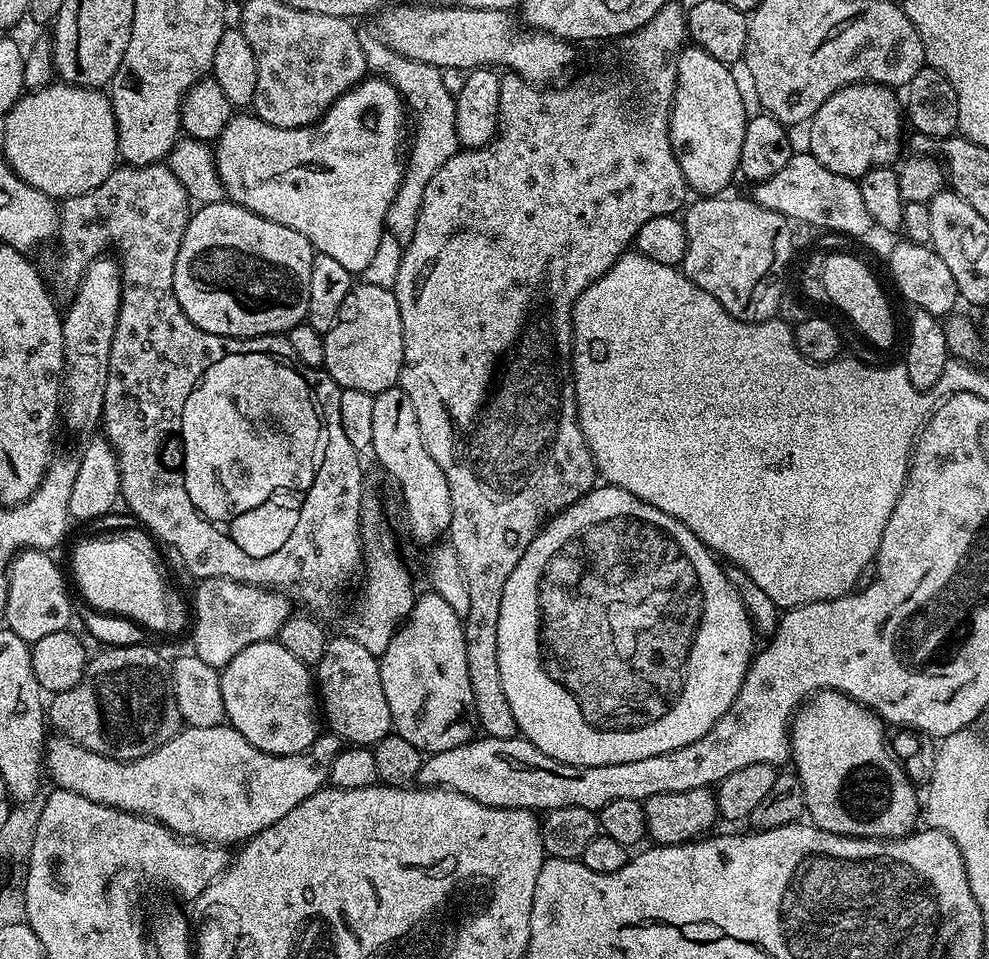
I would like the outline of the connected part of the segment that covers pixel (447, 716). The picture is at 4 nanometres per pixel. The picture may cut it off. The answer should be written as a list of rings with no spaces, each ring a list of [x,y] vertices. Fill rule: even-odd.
[[[428,590],[417,595],[410,614],[390,638],[390,646],[378,658],[382,691],[390,705],[394,732],[412,742],[424,754],[454,750],[474,738],[476,707],[470,690],[470,670],[466,670],[464,622],[437,592]]]

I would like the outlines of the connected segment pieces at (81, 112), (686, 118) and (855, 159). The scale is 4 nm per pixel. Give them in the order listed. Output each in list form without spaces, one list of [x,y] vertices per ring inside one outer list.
[[[53,82],[45,88],[28,90],[21,95],[15,106],[3,117],[4,148],[6,162],[22,178],[30,182],[34,190],[51,196],[57,202],[69,200],[71,196],[86,194],[102,182],[118,166],[118,134],[111,99],[103,91],[94,88],[76,88],[72,84]]]
[[[685,47],[678,58],[668,137],[689,189],[701,197],[723,193],[727,189],[724,187],[738,176],[742,138],[746,138],[750,112],[744,109],[744,96],[732,71],[718,58],[710,58],[704,48]]]
[[[851,84],[826,98],[807,125],[807,151],[811,152],[826,170],[858,178],[871,168],[882,168],[897,163],[900,139],[906,132],[906,116],[893,89],[884,84]]]

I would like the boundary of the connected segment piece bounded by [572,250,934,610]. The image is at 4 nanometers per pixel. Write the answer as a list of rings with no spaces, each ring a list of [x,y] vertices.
[[[629,250],[620,256],[612,269],[605,276],[593,282],[589,288],[582,290],[582,294],[574,302],[572,307],[572,380],[576,383],[578,422],[588,443],[588,449],[592,452],[599,479],[607,482],[613,488],[621,488],[634,494],[642,502],[662,510],[662,514],[670,514],[674,518],[678,518],[678,522],[685,524],[721,561],[746,570],[746,574],[750,574],[750,578],[754,578],[755,584],[781,610],[801,608],[804,604],[822,604],[825,600],[838,600],[847,597],[855,589],[855,583],[861,569],[876,559],[876,551],[882,542],[882,530],[886,530],[886,522],[890,522],[890,514],[894,514],[894,506],[902,494],[904,483],[908,480],[908,466],[912,459],[912,449],[920,435],[921,428],[928,423],[928,417],[931,416],[934,407],[933,393],[931,391],[919,392],[914,386],[914,382],[910,382],[903,363],[896,362],[889,368],[879,368],[876,364],[863,364],[860,360],[844,361],[844,358],[837,358],[830,361],[829,364],[815,364],[813,360],[809,360],[798,350],[792,337],[792,328],[789,325],[784,325],[780,318],[763,320],[757,324],[742,322],[729,314],[720,305],[718,298],[714,298],[706,290],[694,286],[694,282],[690,282],[690,278],[686,278],[679,267],[654,262],[635,250]]]

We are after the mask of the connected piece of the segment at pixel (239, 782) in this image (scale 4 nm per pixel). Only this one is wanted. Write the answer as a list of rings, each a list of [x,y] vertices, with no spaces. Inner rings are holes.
[[[222,723],[218,726],[206,726],[205,728],[185,727],[174,738],[170,738],[170,742],[158,746],[158,750],[154,750],[137,760],[116,760],[112,756],[103,756],[94,750],[86,750],[80,744],[69,740],[67,736],[57,735],[55,739],[47,741],[43,767],[46,769],[47,779],[49,776],[56,788],[65,788],[74,794],[82,794],[82,798],[90,798],[90,802],[98,802],[123,812],[132,812],[136,816],[148,816],[152,820],[158,820],[181,838],[221,846],[233,846],[232,844],[236,843],[236,845],[239,845],[241,842],[250,839],[251,836],[257,836],[262,830],[266,830],[266,826],[274,826],[274,822],[278,822],[278,818],[286,818],[286,814],[290,814],[290,810],[294,810],[294,806],[298,806],[298,802],[306,802],[306,798],[310,798],[310,794],[319,792],[321,788],[329,783],[330,766],[334,766],[334,758],[339,754],[342,747],[342,741],[339,736],[321,734],[316,737],[316,741],[310,747],[298,754],[275,756],[250,746],[250,742],[246,742],[246,738],[242,738],[242,734],[238,734],[238,730],[234,730],[227,723]]]

